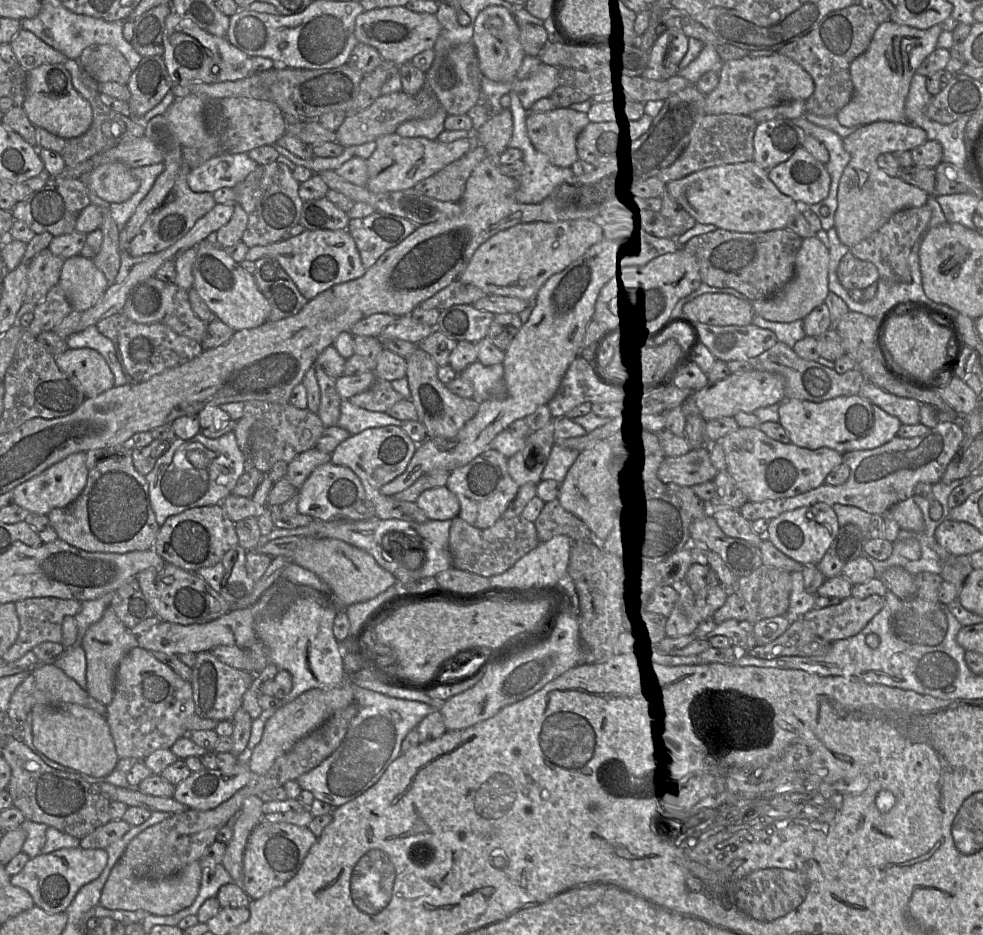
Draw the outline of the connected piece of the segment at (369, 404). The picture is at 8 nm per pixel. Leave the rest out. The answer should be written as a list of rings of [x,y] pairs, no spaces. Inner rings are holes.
[[[376,376],[374,383],[367,390],[353,395],[348,400],[359,408],[386,412],[403,399],[403,396],[394,390],[391,382]]]

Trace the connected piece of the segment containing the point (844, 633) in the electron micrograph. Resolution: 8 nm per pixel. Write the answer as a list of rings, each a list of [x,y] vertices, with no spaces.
[[[877,594],[864,599],[850,596],[836,605],[814,608],[802,619],[820,638],[833,643],[858,634],[884,605],[884,597]]]

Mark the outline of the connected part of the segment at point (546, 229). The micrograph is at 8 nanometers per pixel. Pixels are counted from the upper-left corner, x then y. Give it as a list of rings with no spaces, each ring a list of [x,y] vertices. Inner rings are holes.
[[[591,219],[517,224],[495,234],[481,244],[457,279],[464,284],[471,284],[480,288],[487,295],[518,297],[532,303],[540,288],[552,275],[564,270],[585,254],[591,246],[601,242],[603,239],[602,228]]]

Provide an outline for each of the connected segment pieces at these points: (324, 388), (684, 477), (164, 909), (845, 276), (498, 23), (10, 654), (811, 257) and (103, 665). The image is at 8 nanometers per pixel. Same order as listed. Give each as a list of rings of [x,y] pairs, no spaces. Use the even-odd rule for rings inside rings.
[[[314,364],[313,367],[320,389],[320,406],[317,415],[325,427],[337,426],[342,398],[336,390],[335,379],[330,378],[321,366]]]
[[[703,447],[692,449],[681,456],[667,456],[659,466],[658,476],[666,482],[692,487],[707,481],[713,481],[717,472],[711,463],[708,449]]]
[[[119,859],[103,887],[99,904],[112,910],[145,910],[157,916],[173,915],[195,901],[201,885],[202,870],[199,861],[194,861],[169,878],[154,880],[137,876],[128,864]]]
[[[850,251],[841,258],[837,277],[846,290],[864,290],[880,279],[874,264],[856,258]]]
[[[491,5],[479,12],[474,22],[472,42],[482,75],[492,81],[513,80],[526,55],[520,42],[520,28],[513,14],[503,6]]]
[[[56,597],[28,598],[16,602],[16,612],[20,622],[19,633],[14,644],[1,658],[6,662],[13,662],[43,642],[61,643],[63,619],[66,616],[75,616],[81,609],[81,603],[74,599]]]
[[[816,236],[804,238],[796,255],[794,277],[772,297],[752,301],[754,312],[771,322],[790,323],[803,320],[814,308],[825,303],[829,293],[829,261],[829,250]]]
[[[108,606],[101,619],[88,628],[81,640],[81,646],[86,656],[86,690],[92,698],[107,706],[113,699],[119,662],[131,649],[138,647],[137,636],[124,626],[114,610]]]

